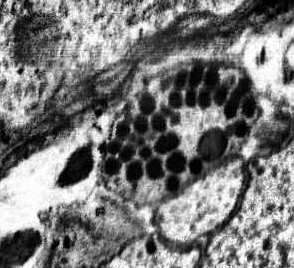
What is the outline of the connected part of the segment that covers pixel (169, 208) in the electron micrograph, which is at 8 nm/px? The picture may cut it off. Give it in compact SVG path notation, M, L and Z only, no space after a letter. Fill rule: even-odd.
M235 156L225 164L217 166L215 170L209 170L203 178L189 182L181 192L177 192L175 196L159 204L157 208L159 234L171 244L191 246L199 236L205 236L223 228L233 216L233 212L237 210L237 204L245 190L245 180L247 180L245 162L239 156Z

